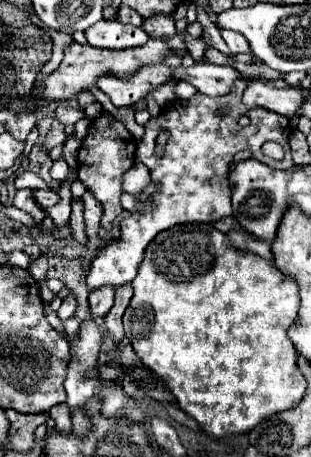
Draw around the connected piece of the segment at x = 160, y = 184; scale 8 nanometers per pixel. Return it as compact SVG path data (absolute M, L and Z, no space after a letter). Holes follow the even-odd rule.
M240 77L234 83L234 93L226 97L206 97L206 95L196 95L188 101L174 101L170 107L166 107L156 119L150 119L146 123L146 133L142 141L138 143L136 149L136 159L142 161L152 175L152 183L140 193L140 199L152 199L156 203L152 213L132 213L122 221L122 231L120 235L104 247L90 265L86 285L90 291L96 287L104 285L114 285L122 287L126 283L132 283L138 271L138 263L142 261L146 245L164 229L182 225L182 223L216 223L222 217L232 215L232 203L230 203L230 187L226 187L226 171L228 165L238 151L238 147L250 149L254 159L260 159L262 163L276 167L276 169L290 169L294 167L290 147L288 147L288 119L266 111L266 109L246 109L240 103L242 91L246 89L246 81ZM218 109L226 109L224 115L218 115ZM248 115L250 125L240 127L238 117ZM162 129L170 131L164 155L158 157L156 153L156 137ZM226 133L232 133L230 137L240 137L240 143L230 143ZM266 141L276 141L284 147L284 159L276 161L266 155L262 155L260 147Z

